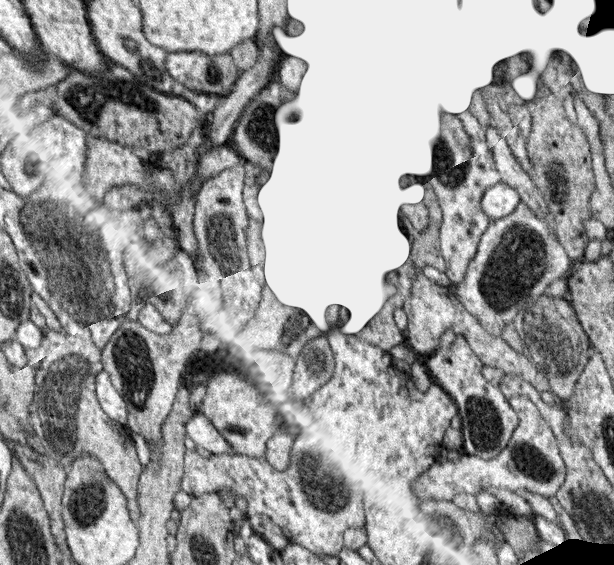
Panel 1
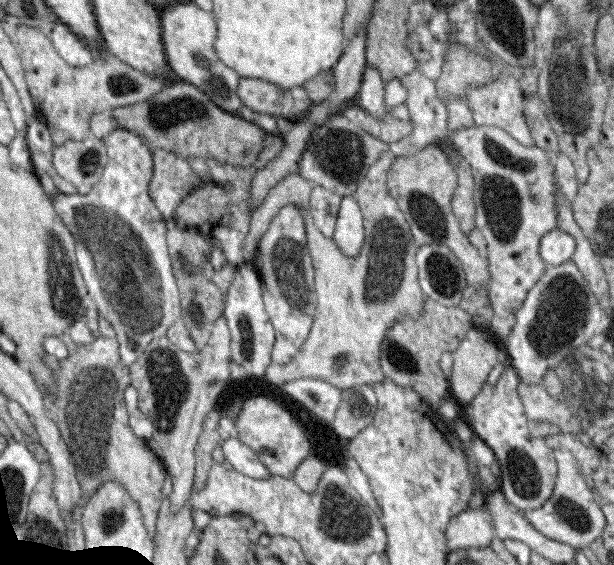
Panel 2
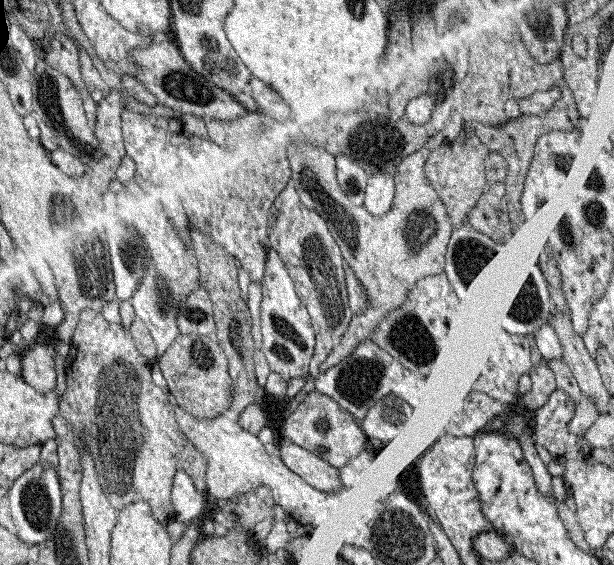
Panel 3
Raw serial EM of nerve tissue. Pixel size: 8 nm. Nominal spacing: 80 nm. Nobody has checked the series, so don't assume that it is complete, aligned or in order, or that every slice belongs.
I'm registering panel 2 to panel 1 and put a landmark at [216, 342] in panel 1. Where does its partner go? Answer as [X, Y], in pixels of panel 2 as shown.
[247, 365]

